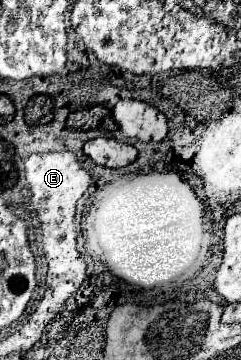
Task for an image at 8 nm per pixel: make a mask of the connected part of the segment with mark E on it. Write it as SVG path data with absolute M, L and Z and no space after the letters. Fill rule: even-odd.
M48 152L48 154L32 154L26 160L26 180L32 190L32 208L38 212L40 222L42 222L42 248L48 260L48 266L60 266L56 270L56 276L52 276L48 288L56 288L66 284L68 292L74 292L86 276L86 262L82 254L76 248L76 226L74 226L74 214L76 214L76 202L84 196L84 192L90 188L92 178L90 174L80 166L78 158L68 152ZM60 276L66 276L60 278Z

